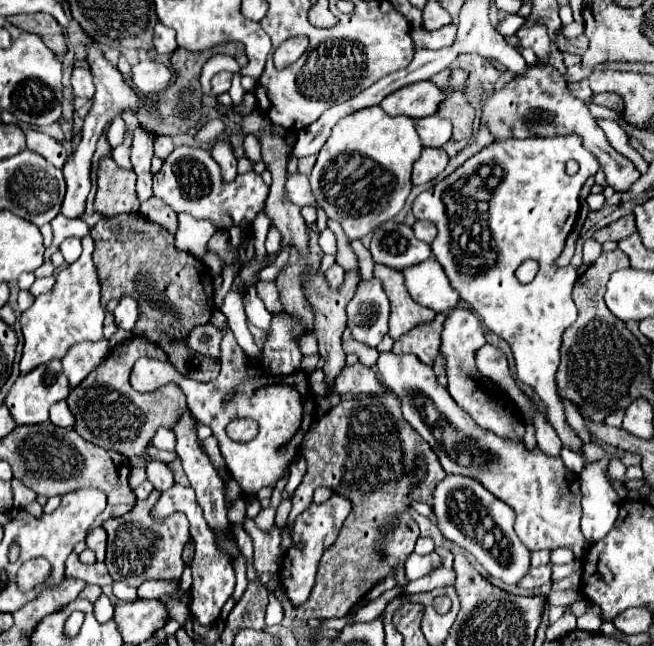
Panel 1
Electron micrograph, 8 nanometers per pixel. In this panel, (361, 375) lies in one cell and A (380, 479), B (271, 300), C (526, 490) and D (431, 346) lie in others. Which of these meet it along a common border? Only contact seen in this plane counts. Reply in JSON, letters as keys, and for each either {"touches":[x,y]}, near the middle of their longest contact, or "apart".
{"A":{"touches":[364,394]},"B":"apart","C":{"touches":[380,380]},"D":"apart"}

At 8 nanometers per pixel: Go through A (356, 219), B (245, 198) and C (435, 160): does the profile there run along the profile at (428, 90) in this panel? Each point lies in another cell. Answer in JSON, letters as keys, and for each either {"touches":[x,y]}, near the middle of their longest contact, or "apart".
{"A":{"touches":[396,114]},"B":"apart","C":"apart"}

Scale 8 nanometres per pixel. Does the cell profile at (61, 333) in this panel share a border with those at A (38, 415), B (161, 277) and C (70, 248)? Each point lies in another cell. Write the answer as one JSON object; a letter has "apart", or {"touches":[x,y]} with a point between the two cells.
{"A":{"touches":[39,365]},"B":{"touches":[92,255]},"C":{"touches":[81,252]}}

